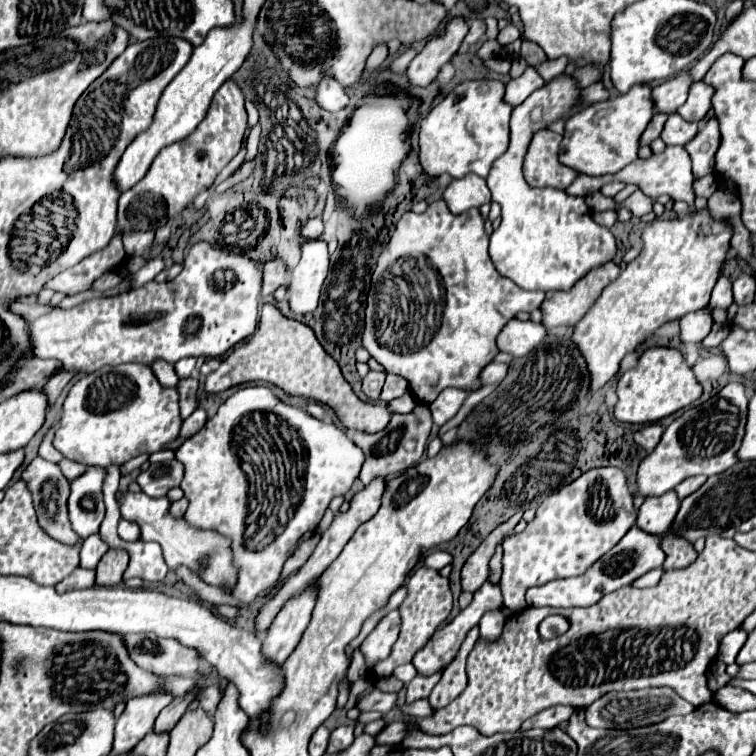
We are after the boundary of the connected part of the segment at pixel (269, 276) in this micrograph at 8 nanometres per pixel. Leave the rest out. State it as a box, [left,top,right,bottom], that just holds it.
[262,259,286,297]

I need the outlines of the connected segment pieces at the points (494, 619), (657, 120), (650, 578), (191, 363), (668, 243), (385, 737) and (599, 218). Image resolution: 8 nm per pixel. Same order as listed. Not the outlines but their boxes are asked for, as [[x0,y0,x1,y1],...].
[[478,611,506,643],[640,113,668,147],[632,569,664,588],[174,357,196,379],[572,211,732,391],[376,721,406,745],[594,211,618,227]]

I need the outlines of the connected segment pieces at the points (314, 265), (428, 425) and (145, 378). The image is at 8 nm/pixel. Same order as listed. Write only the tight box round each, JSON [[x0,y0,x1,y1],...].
[[288,239,330,313],[354,403,432,485],[54,363,182,467]]

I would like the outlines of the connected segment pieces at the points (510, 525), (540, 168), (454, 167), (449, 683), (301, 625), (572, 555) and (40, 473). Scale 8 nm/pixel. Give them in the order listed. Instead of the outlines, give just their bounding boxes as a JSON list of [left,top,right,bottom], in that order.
[[462,509,524,591],[524,129,578,189],[420,79,512,179],[428,627,478,709],[262,583,314,667],[500,467,636,613],[22,455,78,543]]

